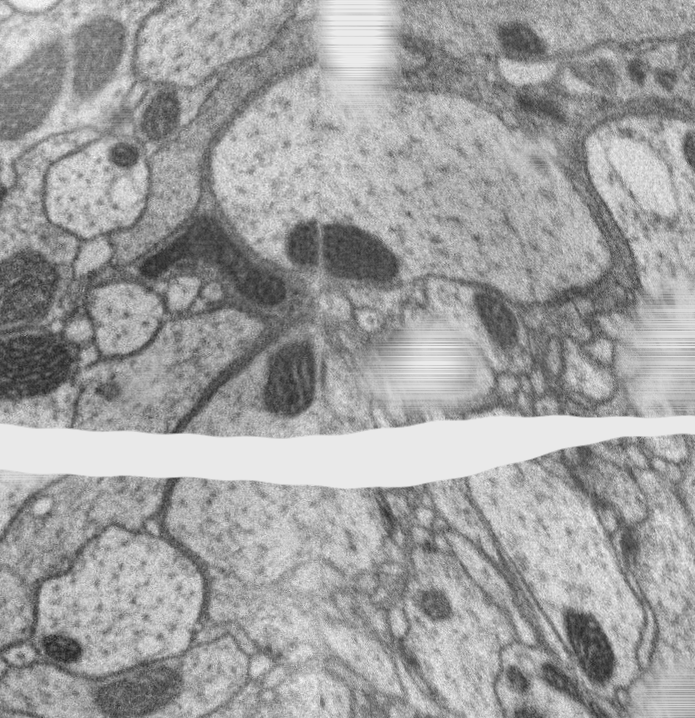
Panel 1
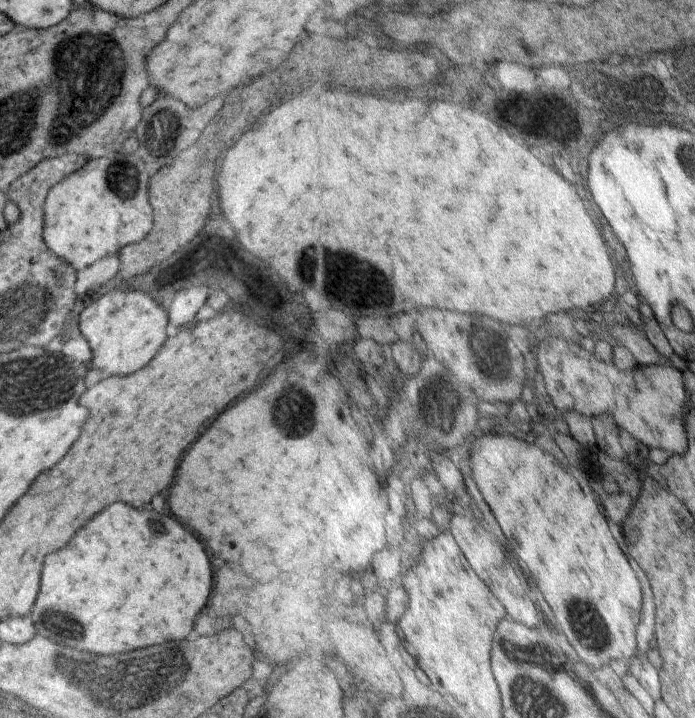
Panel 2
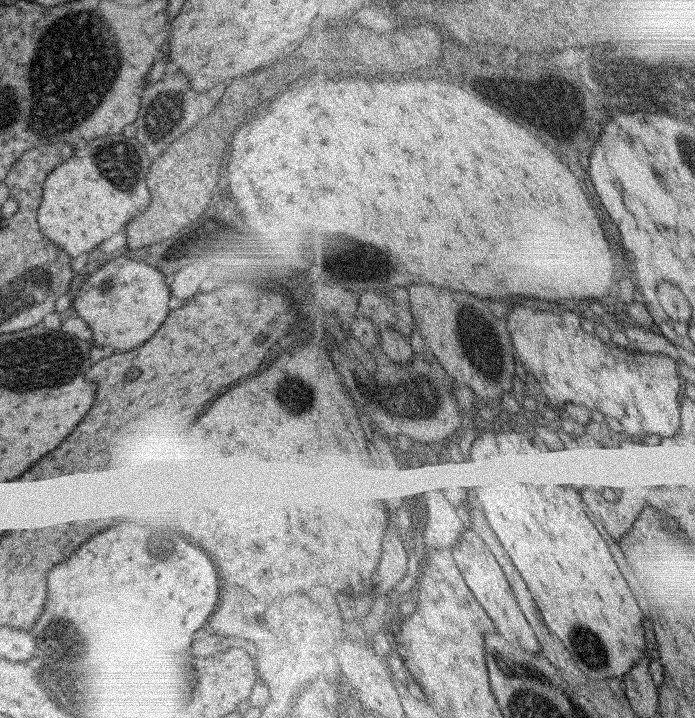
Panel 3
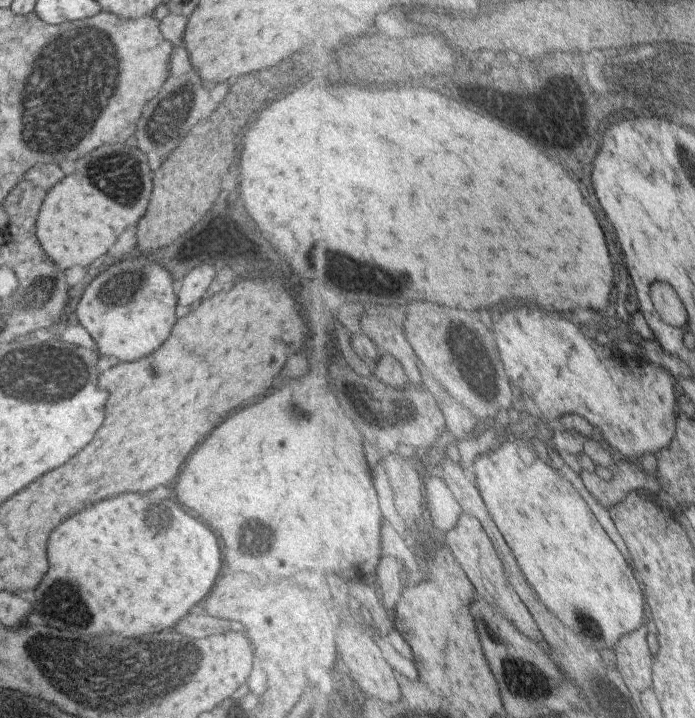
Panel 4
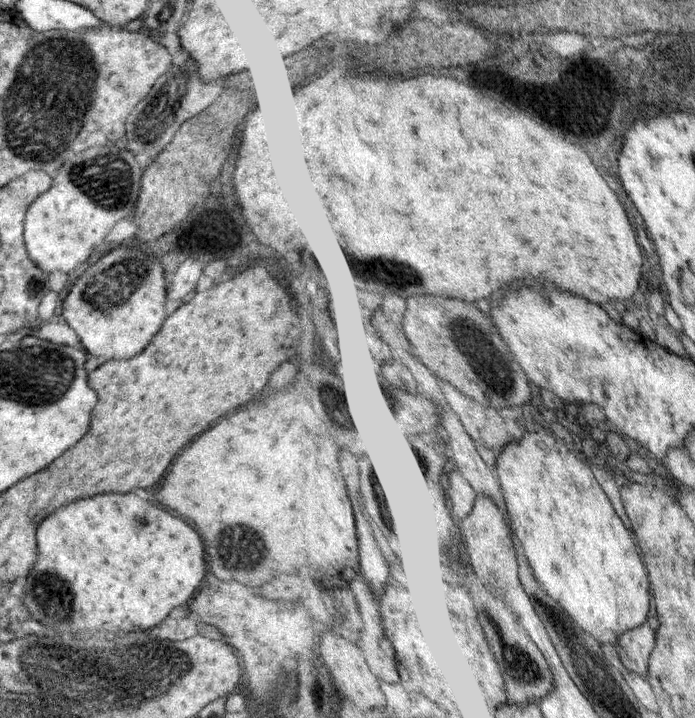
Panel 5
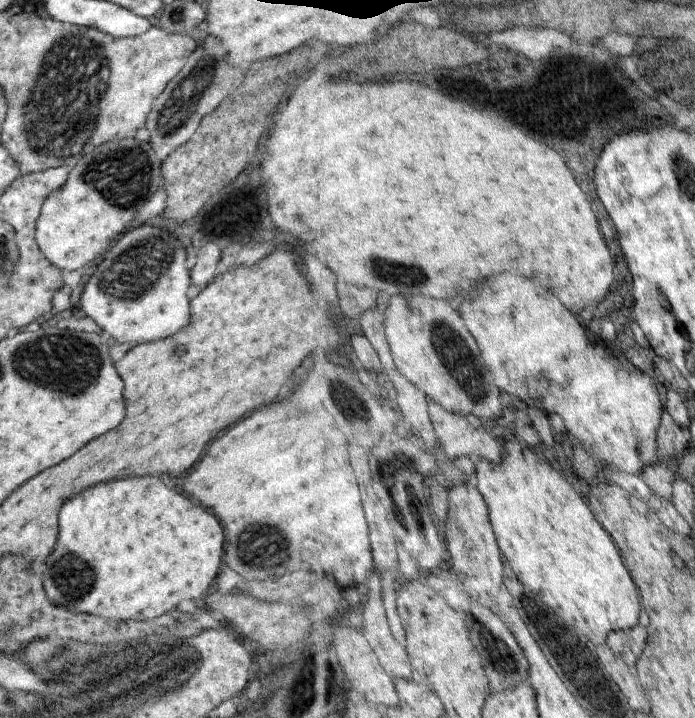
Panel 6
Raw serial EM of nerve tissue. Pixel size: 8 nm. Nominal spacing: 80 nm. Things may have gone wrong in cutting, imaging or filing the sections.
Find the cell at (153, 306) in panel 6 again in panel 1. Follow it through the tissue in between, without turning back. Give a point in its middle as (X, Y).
(126, 315)

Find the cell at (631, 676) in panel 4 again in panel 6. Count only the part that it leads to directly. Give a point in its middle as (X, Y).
(627, 646)

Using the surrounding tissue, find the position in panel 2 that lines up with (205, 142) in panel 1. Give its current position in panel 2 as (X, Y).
(206, 167)

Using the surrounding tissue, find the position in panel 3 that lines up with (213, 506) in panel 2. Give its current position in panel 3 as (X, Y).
(215, 528)

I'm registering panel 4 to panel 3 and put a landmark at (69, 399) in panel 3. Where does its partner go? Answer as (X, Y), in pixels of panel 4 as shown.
(71, 417)

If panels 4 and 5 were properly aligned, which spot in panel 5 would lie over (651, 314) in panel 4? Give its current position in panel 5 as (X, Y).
(682, 303)

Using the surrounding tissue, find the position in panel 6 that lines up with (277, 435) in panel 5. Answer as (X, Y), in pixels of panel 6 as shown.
(296, 429)

